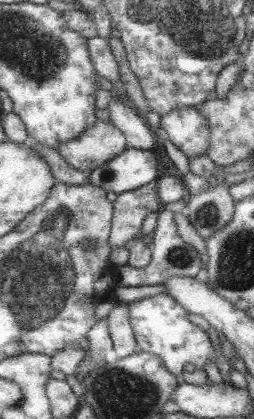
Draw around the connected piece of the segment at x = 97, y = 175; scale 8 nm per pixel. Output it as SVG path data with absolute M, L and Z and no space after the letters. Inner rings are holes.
M130 147L118 158L91 172L91 184L121 195L151 183L159 175L161 165L154 149Z

